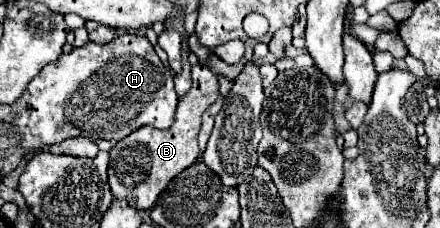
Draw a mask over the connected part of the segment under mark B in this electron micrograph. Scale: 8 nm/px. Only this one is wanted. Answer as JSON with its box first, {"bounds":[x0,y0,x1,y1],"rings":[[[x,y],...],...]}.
{"bounds":[108,65,218,211],"rings":[[[192,65],[192,87],[184,97],[178,101],[178,111],[176,111],[176,121],[170,129],[156,129],[150,125],[144,125],[144,129],[136,129],[136,133],[130,133],[122,141],[118,141],[110,149],[110,167],[108,167],[108,179],[110,179],[110,189],[112,195],[118,199],[126,199],[134,209],[146,211],[150,209],[158,195],[164,191],[164,187],[184,169],[188,169],[192,163],[198,159],[198,131],[202,125],[202,113],[218,99],[218,79],[210,69],[204,69],[200,65]]]}

